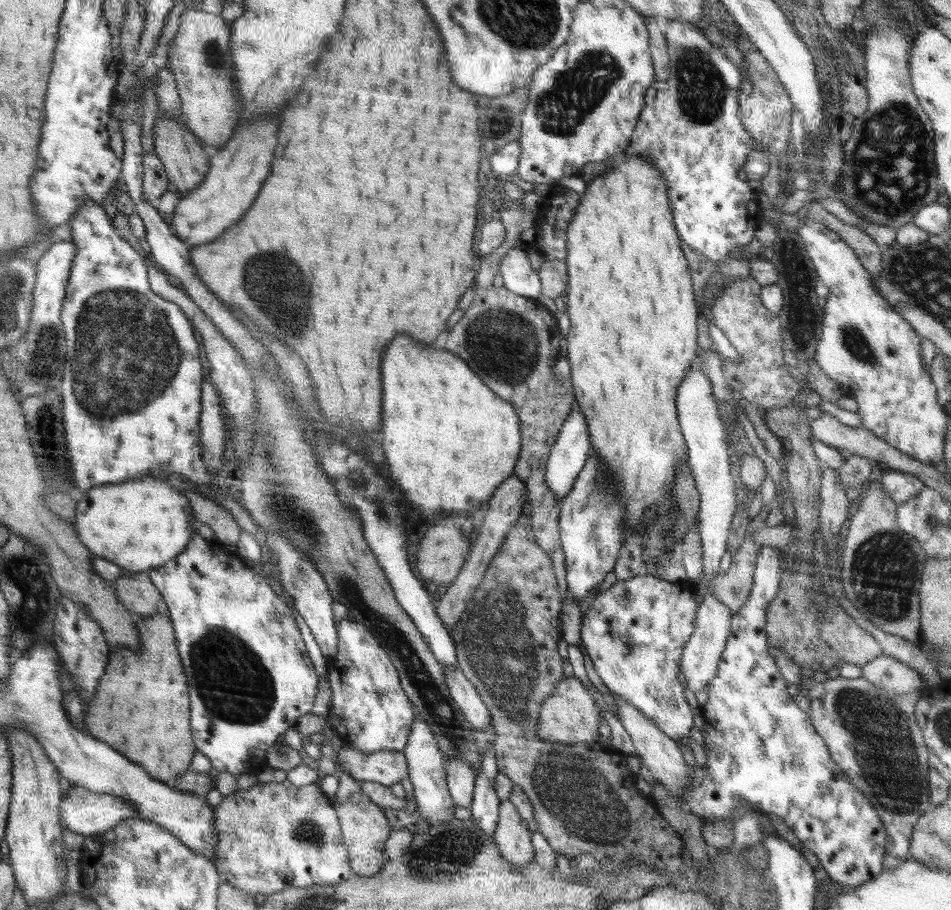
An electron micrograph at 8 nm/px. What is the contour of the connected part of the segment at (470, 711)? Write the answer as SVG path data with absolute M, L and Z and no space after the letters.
M446 665L442 667L448 692L451 693L451 697L462 711L464 718L471 721L472 726L487 732L487 728L492 725L492 718L476 687L464 676L458 665L454 668Z

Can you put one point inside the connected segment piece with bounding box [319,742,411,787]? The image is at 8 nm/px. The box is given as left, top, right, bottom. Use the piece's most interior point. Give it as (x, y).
(385, 767)

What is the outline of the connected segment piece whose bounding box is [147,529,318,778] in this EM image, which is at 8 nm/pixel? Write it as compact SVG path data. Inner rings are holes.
M195 529L191 536L191 542L187 544L186 550L180 552L179 556L170 560L162 567L155 567L147 571L152 584L160 591L163 598L166 614L171 618L175 628L177 645L179 646L180 656L182 656L183 668L188 668L188 680L192 680L192 708L191 708L191 735L194 737L195 747L210 760L212 768L219 773L228 772L239 778L243 774L257 774L267 765L267 750L278 740L280 734L284 734L296 720L304 714L310 713L314 696L318 692L318 676L314 672L312 660L306 652L306 646L302 642L300 630L296 626L293 610L282 602L274 590L264 582L265 577L258 576L252 572L240 558L240 554L234 551L227 551L222 544L217 541L204 539L199 531Z

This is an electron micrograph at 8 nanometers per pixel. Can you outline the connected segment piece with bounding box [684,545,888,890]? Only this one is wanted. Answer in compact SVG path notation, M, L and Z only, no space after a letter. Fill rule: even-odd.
M765 545L759 549L757 564L753 572L751 593L748 595L742 608L739 608L732 615L731 633L728 637L725 649L722 651L716 676L712 677L712 680L710 680L705 688L705 692L708 694L708 701L701 707L701 713L704 720L703 736L705 740L706 768L701 769L698 767L697 769L692 769L692 783L688 786L688 792L686 792L686 796L684 796L684 801L686 801L684 805L694 816L699 816L704 825L714 823L716 820L722 820L723 818L729 818L736 807L742 805L742 800L744 805L752 806L752 808L758 809L759 812L780 816L784 824L796 835L796 838L798 838L808 850L816 854L816 858L818 858L820 864L829 874L829 878L843 884L844 888L849 890L876 878L883 871L882 861L888 837L886 837L884 824L876 814L874 807L872 807L864 795L854 787L854 784L850 784L850 781L848 781L846 775L844 775L844 770L840 769L839 766L834 763L834 760L832 760L829 747L826 746L824 739L816 732L815 726L810 720L809 712L802 711L798 705L796 705L793 697L786 691L787 682L781 675L778 665L775 663L775 658L769 650L765 633L767 610L769 604L776 598L779 591L781 564L782 552L779 549Z

